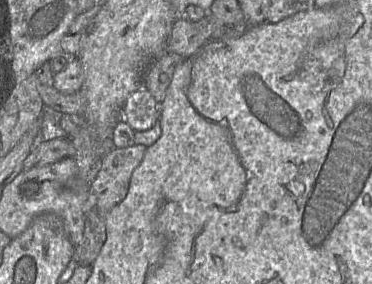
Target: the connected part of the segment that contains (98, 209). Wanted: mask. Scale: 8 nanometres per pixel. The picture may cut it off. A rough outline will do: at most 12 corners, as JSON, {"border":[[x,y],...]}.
{"border":[[142,144],[102,157],[84,205],[83,239],[71,259],[92,266],[106,216],[127,195]]}

